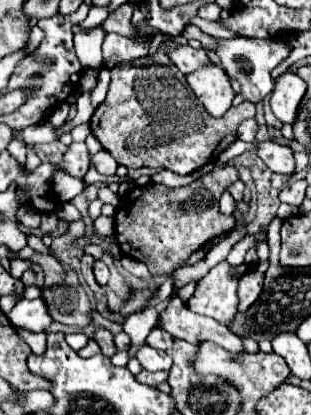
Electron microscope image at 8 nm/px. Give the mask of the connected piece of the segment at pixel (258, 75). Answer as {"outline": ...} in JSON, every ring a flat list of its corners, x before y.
{"outline":[[233,38,233,40,217,40,219,48,217,48,217,56,221,58,221,66,225,68,227,76,239,80,241,84,241,94,234,97,232,104,237,106,245,100,249,102,259,102,263,100,271,88,273,88,273,78,271,78,271,70,275,66,279,66,283,60,287,60,287,56,291,54,293,46,291,42,285,40,253,40,253,38]]}

